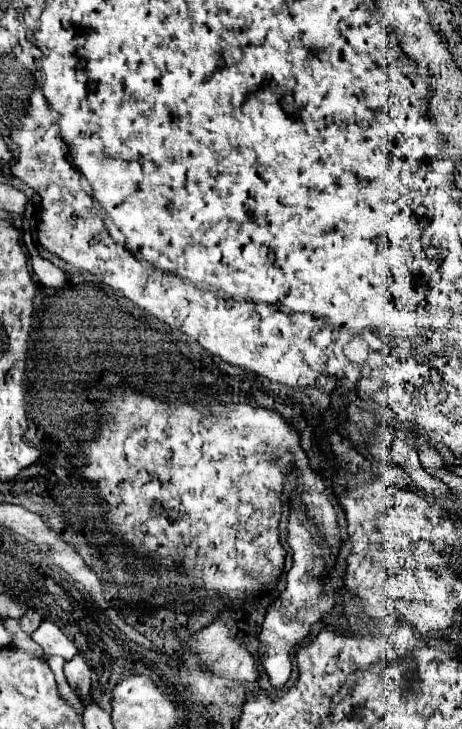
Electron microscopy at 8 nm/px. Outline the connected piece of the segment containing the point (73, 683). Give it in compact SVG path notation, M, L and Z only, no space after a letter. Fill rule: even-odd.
M79 654L65 664L65 676L69 680L71 690L75 690L81 696L89 696L91 670L89 670L89 666L85 664L85 660Z

